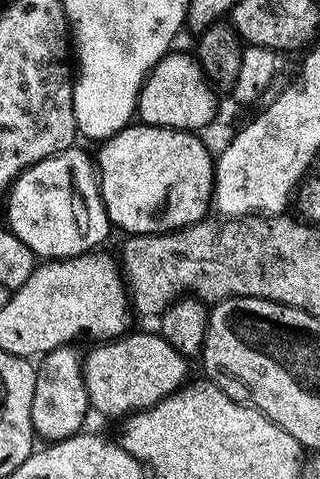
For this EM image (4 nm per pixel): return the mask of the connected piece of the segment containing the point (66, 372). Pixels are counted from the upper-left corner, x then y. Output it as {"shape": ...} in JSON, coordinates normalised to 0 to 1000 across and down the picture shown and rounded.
{"shape":[[[238,722],[191,724],[163,733],[125,752],[116,766],[116,802],[109,804],[109,846],[97,846],[97,879],[119,919],[144,916],[144,927],[163,929],[228,916],[269,898],[266,873],[284,866],[284,843],[272,795],[266,793],[266,770],[259,764],[256,735],[241,735]]]}

